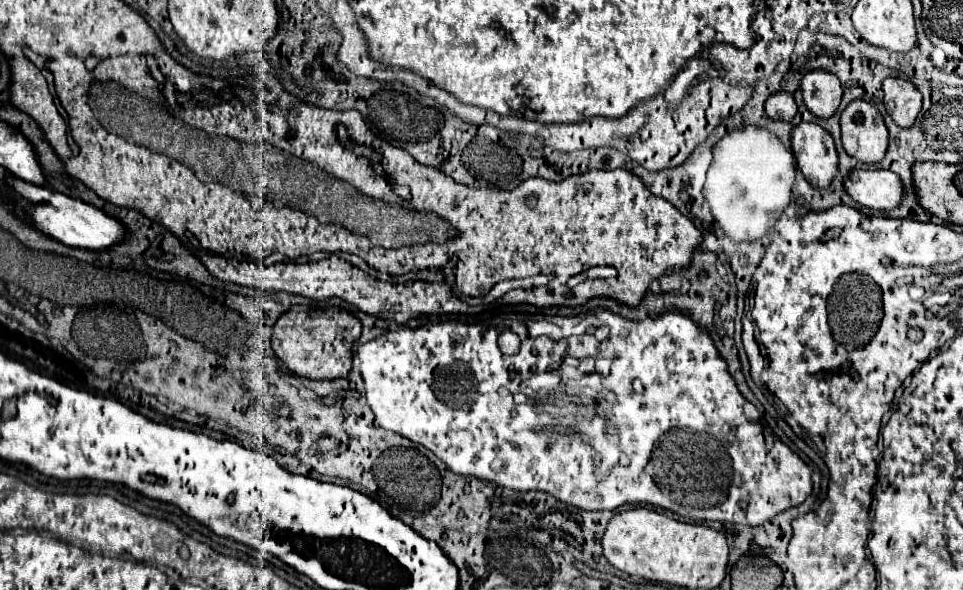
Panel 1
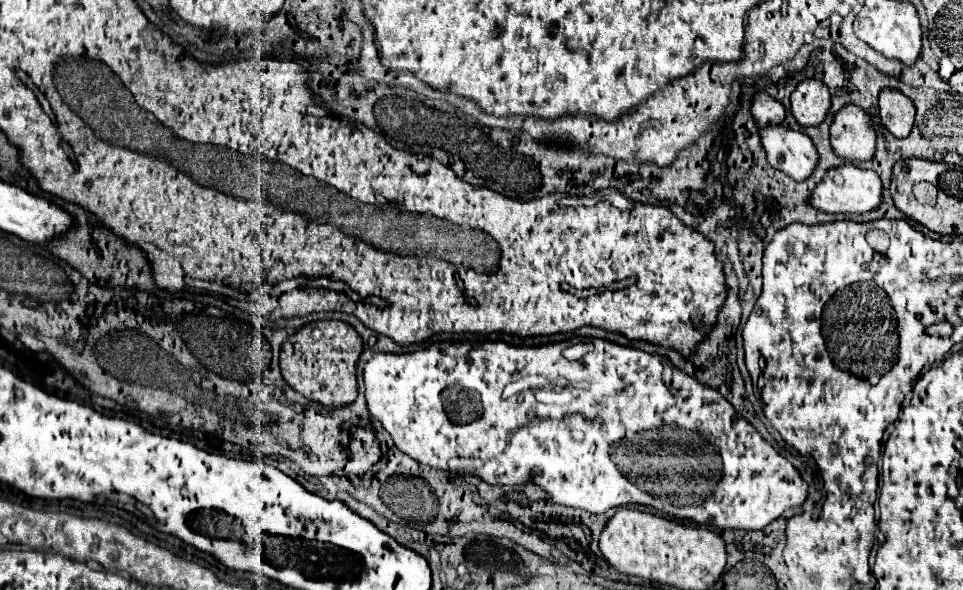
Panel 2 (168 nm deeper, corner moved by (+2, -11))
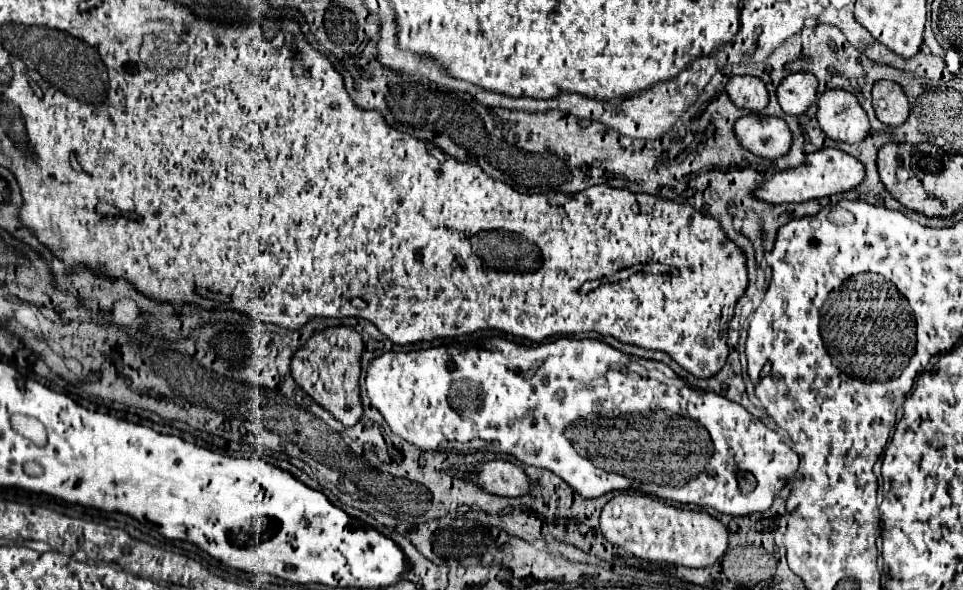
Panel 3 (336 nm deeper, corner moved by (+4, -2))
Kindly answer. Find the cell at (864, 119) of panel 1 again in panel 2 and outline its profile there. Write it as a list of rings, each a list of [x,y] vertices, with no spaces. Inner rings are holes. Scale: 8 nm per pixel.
[[[845,104],[831,124],[831,146],[837,156],[849,162],[867,162],[875,154],[875,128],[863,108]]]

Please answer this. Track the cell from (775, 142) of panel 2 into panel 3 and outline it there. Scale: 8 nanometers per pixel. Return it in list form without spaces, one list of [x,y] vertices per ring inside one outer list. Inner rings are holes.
[[[747,115],[735,123],[735,135],[751,153],[771,161],[785,157],[793,145],[789,125],[779,117]]]

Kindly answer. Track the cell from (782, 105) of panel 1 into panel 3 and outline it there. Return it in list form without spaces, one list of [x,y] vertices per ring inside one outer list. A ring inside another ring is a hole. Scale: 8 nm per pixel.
[[[731,77],[725,89],[737,107],[751,113],[761,113],[769,105],[769,91],[759,77]]]

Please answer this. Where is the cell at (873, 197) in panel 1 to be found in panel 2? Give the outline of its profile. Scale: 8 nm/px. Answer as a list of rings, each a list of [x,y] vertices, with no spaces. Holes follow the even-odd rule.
[[[845,164],[845,166],[837,166],[837,168],[827,170],[823,180],[811,192],[809,204],[817,210],[823,210],[823,212],[863,214],[863,212],[871,212],[879,206],[881,194],[883,194],[881,180],[873,170],[865,170],[865,168],[859,168],[855,164]]]

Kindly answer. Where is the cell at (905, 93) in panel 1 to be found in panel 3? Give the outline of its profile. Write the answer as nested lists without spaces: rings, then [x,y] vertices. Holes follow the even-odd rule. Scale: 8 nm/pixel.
[[[877,81],[875,87],[873,87],[873,103],[875,103],[877,119],[881,123],[897,127],[897,125],[901,125],[901,123],[907,121],[909,101],[907,101],[907,95],[901,89],[901,85],[897,85],[895,81]],[[879,99],[883,99],[887,103],[885,109],[881,109],[877,105]]]

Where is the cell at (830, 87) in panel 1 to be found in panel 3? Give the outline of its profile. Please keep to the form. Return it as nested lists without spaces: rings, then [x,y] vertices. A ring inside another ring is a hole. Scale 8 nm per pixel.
[[[793,73],[777,87],[777,99],[787,115],[803,115],[817,101],[817,79],[811,73]]]

